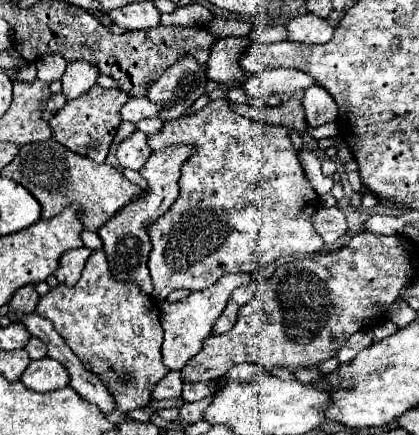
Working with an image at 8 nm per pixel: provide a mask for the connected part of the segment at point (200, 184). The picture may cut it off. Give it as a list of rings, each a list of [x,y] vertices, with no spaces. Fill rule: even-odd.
[[[216,99],[192,115],[166,121],[162,131],[148,135],[150,149],[192,145],[192,157],[182,165],[180,195],[176,203],[148,227],[152,251],[148,259],[154,283],[152,297],[164,301],[174,289],[208,289],[228,273],[256,273],[280,257],[302,257],[324,251],[326,243],[312,227],[312,217],[320,209],[318,193],[308,185],[298,163],[296,149],[282,125],[260,123],[238,115],[230,101]]]

